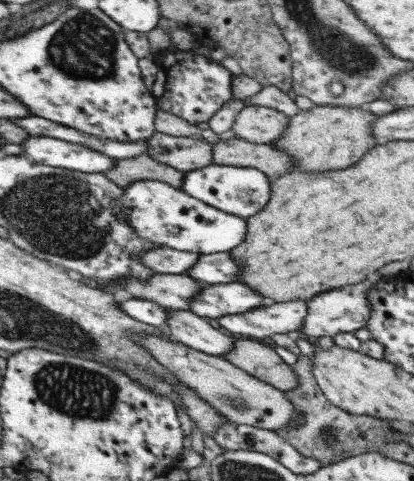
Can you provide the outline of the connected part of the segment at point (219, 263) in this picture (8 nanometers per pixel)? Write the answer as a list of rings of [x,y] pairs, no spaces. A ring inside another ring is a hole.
[[[200,254],[186,274],[208,285],[231,283],[238,278],[238,264],[230,254]]]

